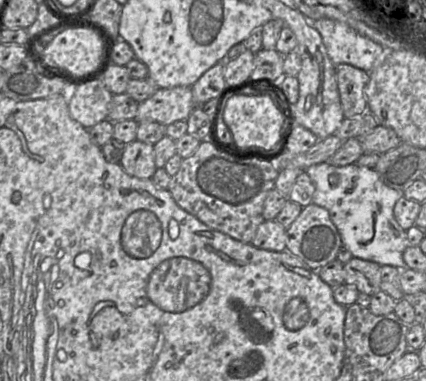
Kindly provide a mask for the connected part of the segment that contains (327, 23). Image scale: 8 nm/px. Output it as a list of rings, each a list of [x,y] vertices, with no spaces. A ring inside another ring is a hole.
[[[322,18],[311,21],[311,26],[320,33],[334,65],[349,64],[371,72],[375,60],[382,54],[383,46],[360,35],[340,21]]]

